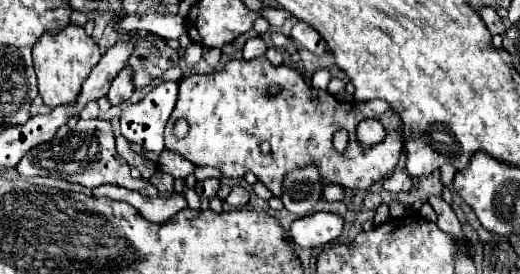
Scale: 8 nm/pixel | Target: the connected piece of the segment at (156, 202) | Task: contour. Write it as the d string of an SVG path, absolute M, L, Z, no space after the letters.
M104 184L104 186L94 188L94 196L106 196L106 198L128 202L130 206L134 206L138 210L138 214L142 218L146 218L150 222L166 222L176 212L180 212L188 206L186 200L184 200L184 194L148 198L148 196L142 196L140 192L118 188L118 186L112 186L112 184Z

